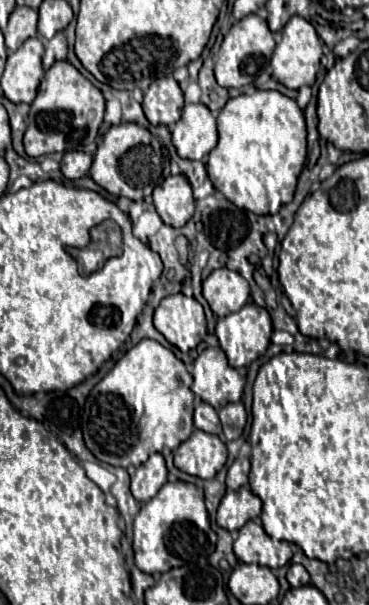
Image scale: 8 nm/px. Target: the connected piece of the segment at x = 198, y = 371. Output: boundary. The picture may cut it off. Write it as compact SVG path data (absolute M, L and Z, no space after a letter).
M206 348L194 360L192 376L192 392L216 410L242 398L244 378L226 362L226 354L220 348Z

